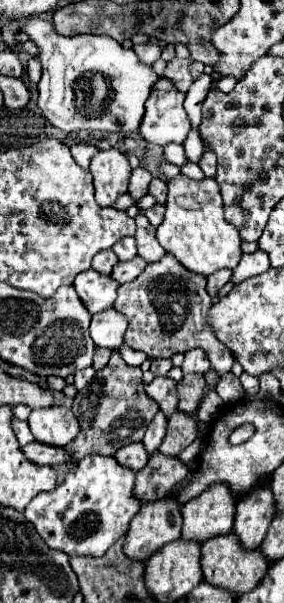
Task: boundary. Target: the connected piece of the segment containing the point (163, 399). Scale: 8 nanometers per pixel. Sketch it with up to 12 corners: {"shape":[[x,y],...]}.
{"shape":[[156,376],[146,394],[170,416],[176,410],[176,382],[168,376]]}

